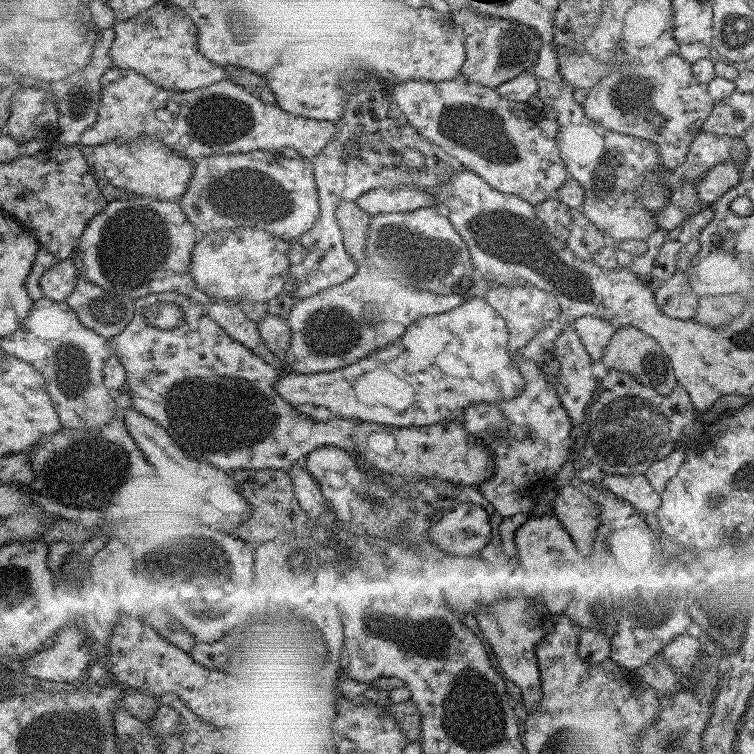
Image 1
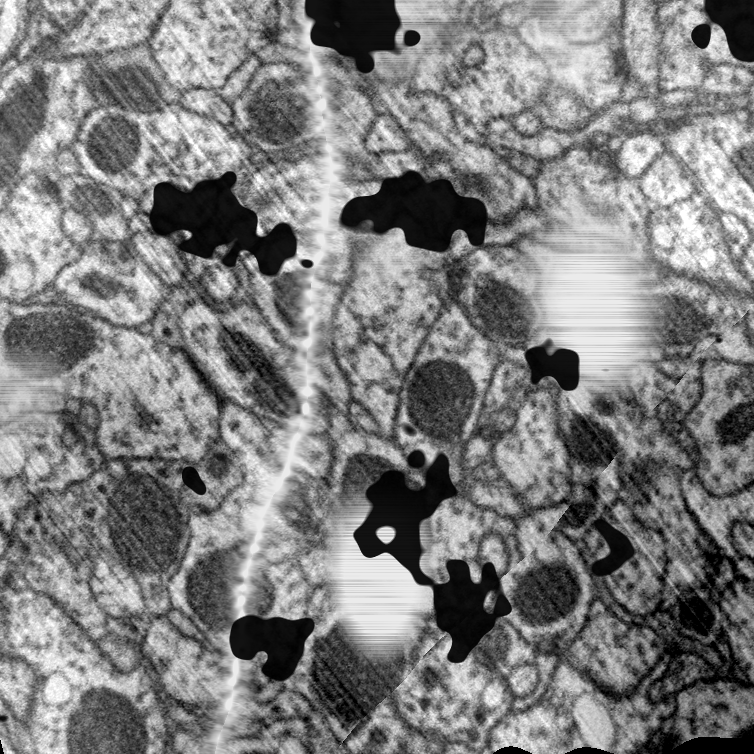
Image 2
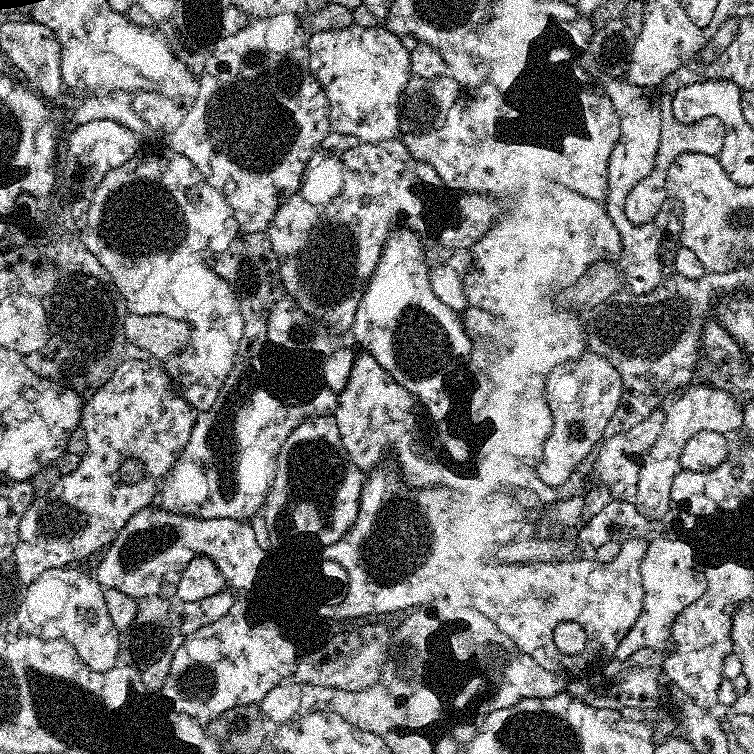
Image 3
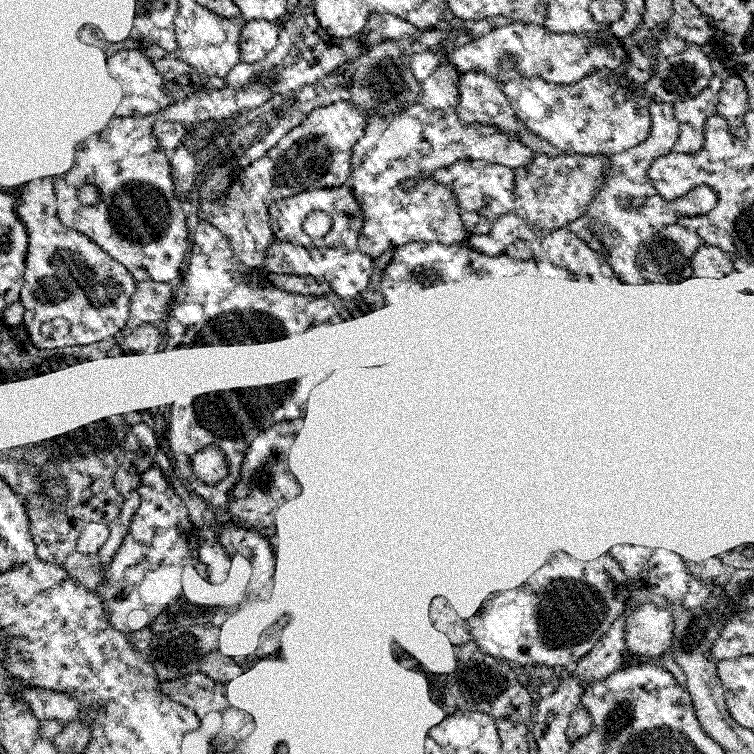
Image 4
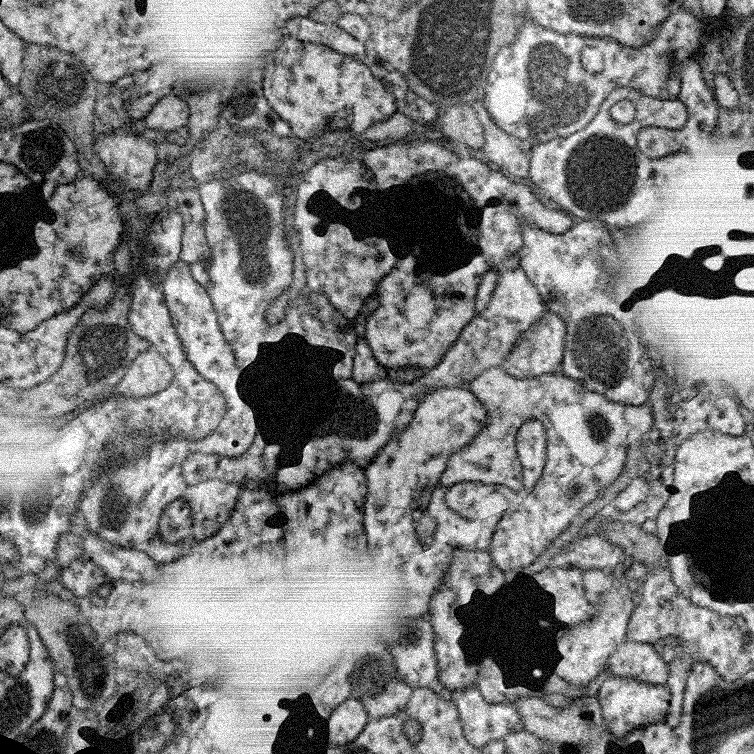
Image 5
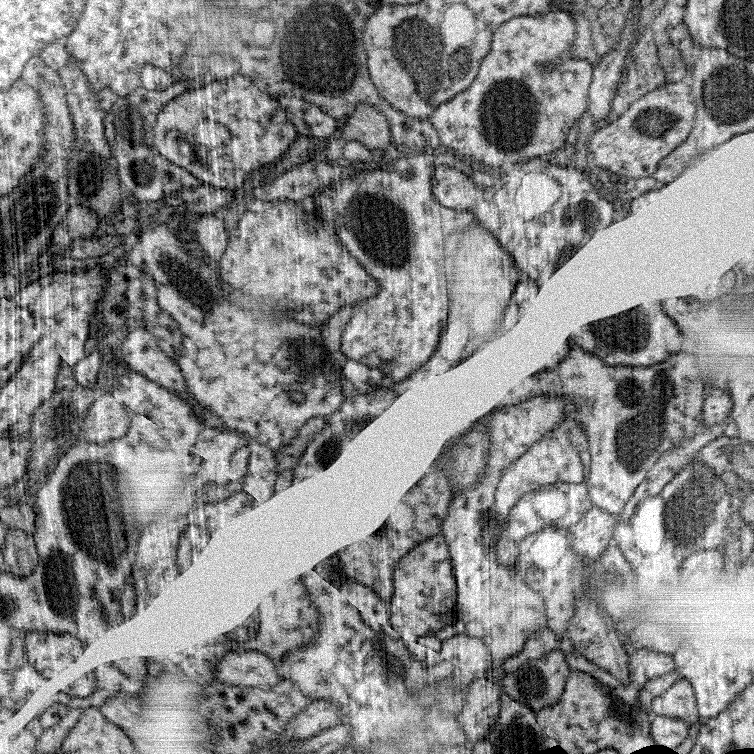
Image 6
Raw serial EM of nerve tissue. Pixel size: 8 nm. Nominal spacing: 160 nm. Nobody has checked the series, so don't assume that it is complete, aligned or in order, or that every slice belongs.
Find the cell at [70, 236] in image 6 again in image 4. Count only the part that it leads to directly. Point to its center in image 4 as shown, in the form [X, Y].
[217, 666]

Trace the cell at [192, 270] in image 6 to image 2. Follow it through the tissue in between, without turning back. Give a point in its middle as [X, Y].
[235, 347]

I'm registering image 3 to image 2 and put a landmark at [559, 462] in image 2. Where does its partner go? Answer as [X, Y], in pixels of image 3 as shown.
[511, 247]

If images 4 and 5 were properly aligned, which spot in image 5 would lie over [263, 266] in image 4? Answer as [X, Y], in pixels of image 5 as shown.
[514, 276]

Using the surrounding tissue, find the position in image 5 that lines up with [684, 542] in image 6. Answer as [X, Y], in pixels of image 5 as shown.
[574, 622]

